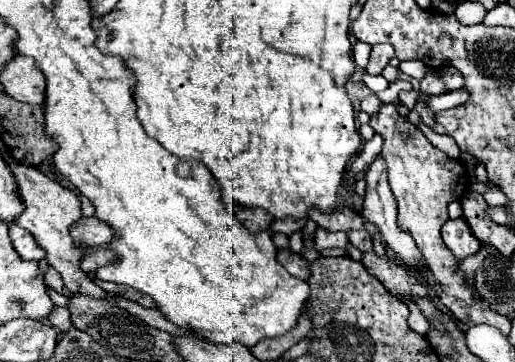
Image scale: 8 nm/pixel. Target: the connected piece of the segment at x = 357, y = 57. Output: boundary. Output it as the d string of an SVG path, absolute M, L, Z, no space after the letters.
M356 43L354 45L354 49L352 49L352 57L354 57L354 63L358 65L358 67L366 67L368 65L368 57L370 57L370 45L366 45L366 43Z

